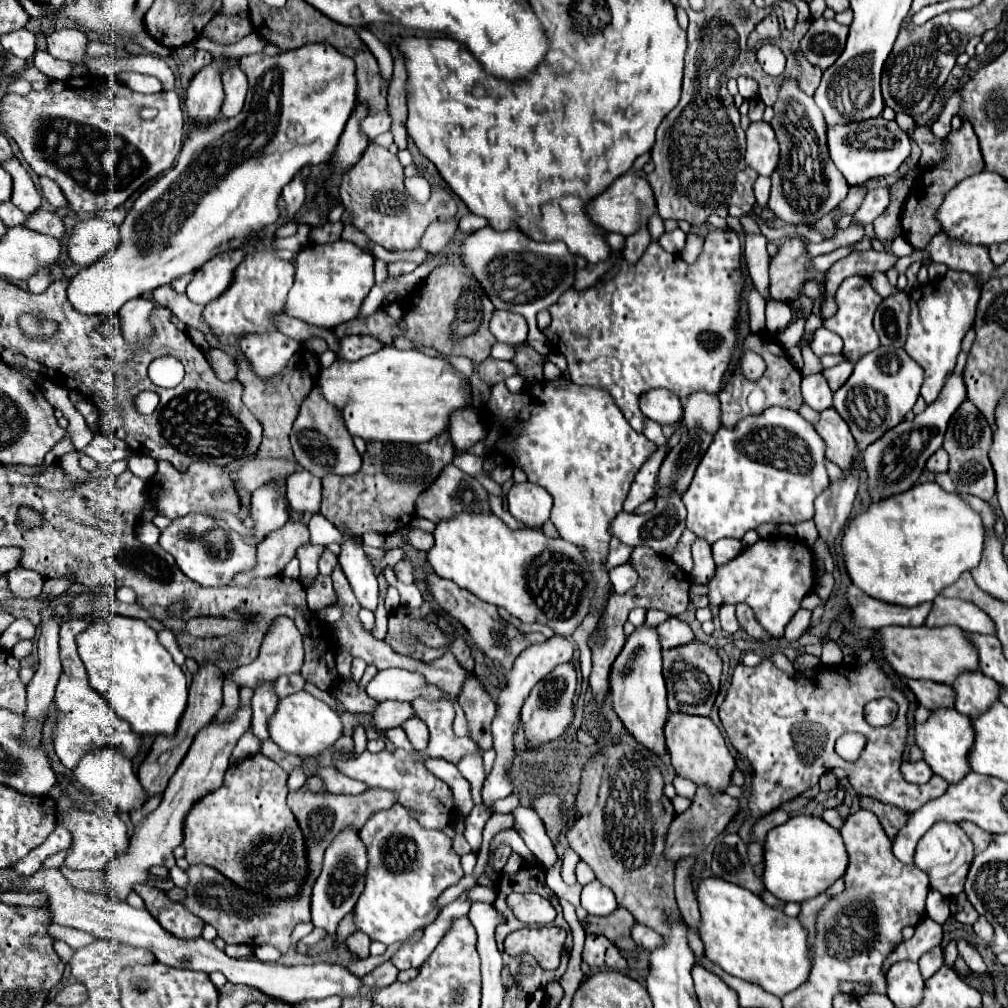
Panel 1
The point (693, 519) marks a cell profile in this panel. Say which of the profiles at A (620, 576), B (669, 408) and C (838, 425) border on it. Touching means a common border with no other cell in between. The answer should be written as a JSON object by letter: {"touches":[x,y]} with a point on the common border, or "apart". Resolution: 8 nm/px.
{"A":"apart","B":"apart","C":{"touches":[822,439]}}

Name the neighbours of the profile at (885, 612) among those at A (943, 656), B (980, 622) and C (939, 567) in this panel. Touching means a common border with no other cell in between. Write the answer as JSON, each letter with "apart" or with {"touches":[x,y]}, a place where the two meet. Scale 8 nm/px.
{"A":{"touches":[901,625]},"B":{"touches":[928,614]},"C":{"touches":[888,602]}}

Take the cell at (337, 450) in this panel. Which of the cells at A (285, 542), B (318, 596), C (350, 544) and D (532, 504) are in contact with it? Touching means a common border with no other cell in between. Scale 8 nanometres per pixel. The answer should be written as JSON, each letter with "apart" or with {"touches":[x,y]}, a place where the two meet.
{"A":"apart","B":"apart","C":"apart","D":"apart"}

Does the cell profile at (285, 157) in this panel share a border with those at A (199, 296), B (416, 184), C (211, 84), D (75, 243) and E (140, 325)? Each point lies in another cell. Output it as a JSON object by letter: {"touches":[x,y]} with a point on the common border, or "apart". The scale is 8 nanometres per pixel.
{"A":{"touches":[214,256]},"B":"apart","C":{"touches":[205,123]},"D":{"touches":[108,252]},"E":{"touches":[129,300]}}

